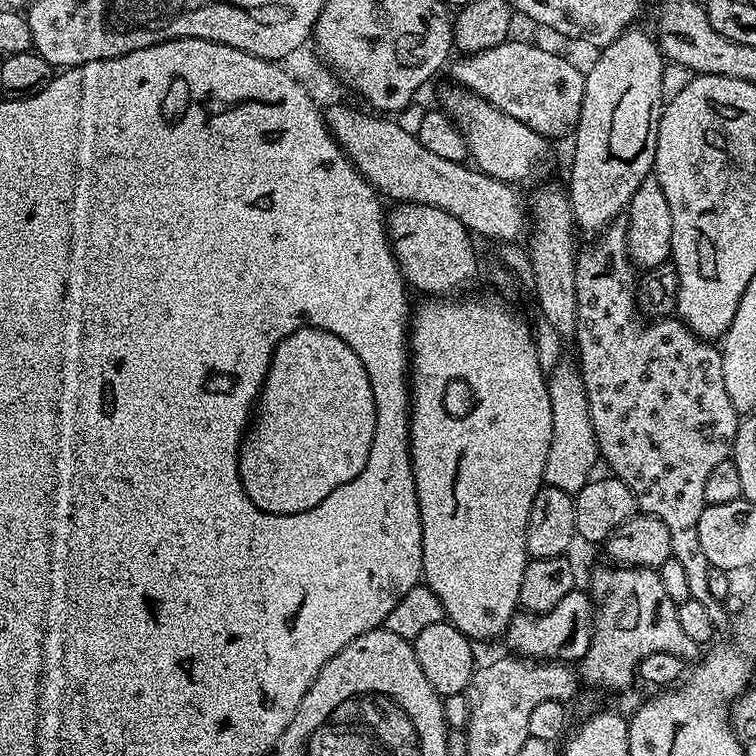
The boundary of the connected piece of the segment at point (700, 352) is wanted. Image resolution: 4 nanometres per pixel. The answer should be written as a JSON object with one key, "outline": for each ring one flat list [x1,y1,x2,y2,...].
{"outline":[[621,214,595,237,596,240,588,249,581,251,576,258,576,297,578,298,578,322,576,323,576,339,574,347,580,351,580,360,578,359,578,367,580,377,584,383,586,390,586,398,588,399,588,409,590,410,590,418,594,426,594,434,596,435,596,447,598,456,601,461,608,463,607,471,613,476,617,476,622,482,626,482,626,486,630,486,630,490,636,496,636,507,640,512,650,514,654,518,662,518,662,522,666,522,666,530,670,530,670,546,672,547,672,559,676,560,685,570,686,579,690,586,690,594,693,600,702,602,702,606,706,606,706,610,710,614,710,622,714,622,714,626,718,630,724,630,729,627,730,616,728,620,728,612,724,609,725,605,721,601,714,598,714,594,710,594,710,570,712,564,706,558,706,554,702,554,702,542,698,542,698,518,702,518,702,510,705,508,704,495,706,494,706,477,710,474,710,470,714,470,714,466,718,466,718,462,729,459,732,454,732,443,736,437,736,431,741,422,734,402,730,402,730,394,726,394,726,378,722,374,722,354,720,348,715,343,709,342,702,336,697,336,683,320,679,318,660,318,649,328,644,328,644,324,640,321,641,313,638,311,638,272,634,267,632,259,628,256,628,218,627,215]]}

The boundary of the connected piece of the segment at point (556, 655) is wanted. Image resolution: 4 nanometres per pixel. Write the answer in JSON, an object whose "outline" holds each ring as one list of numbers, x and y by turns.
{"outline":[[574,590,554,606,554,610,545,612,517,611,508,623,506,641,513,653,529,660,559,660,578,662,586,654,592,641,592,621,594,619,594,601,587,591]]}

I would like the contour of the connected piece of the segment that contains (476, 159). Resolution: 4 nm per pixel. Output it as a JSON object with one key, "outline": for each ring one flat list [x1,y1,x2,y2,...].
{"outline":[[459,86,451,87,441,94,439,107,447,112,455,124,460,125,468,144,471,163,475,167,488,176,507,180,513,186,521,186,527,180,536,180,547,174,552,152,548,149,549,141,542,134,518,122,518,118,510,118,510,114,499,112,493,104,473,92]]}

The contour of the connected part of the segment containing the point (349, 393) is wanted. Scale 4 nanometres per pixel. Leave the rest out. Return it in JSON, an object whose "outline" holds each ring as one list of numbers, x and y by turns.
{"outline":[[300,328,275,348,253,420,241,441,239,478,243,490,263,512,279,516,305,513,362,472,369,460,376,426,373,387,358,354,329,331]]}

